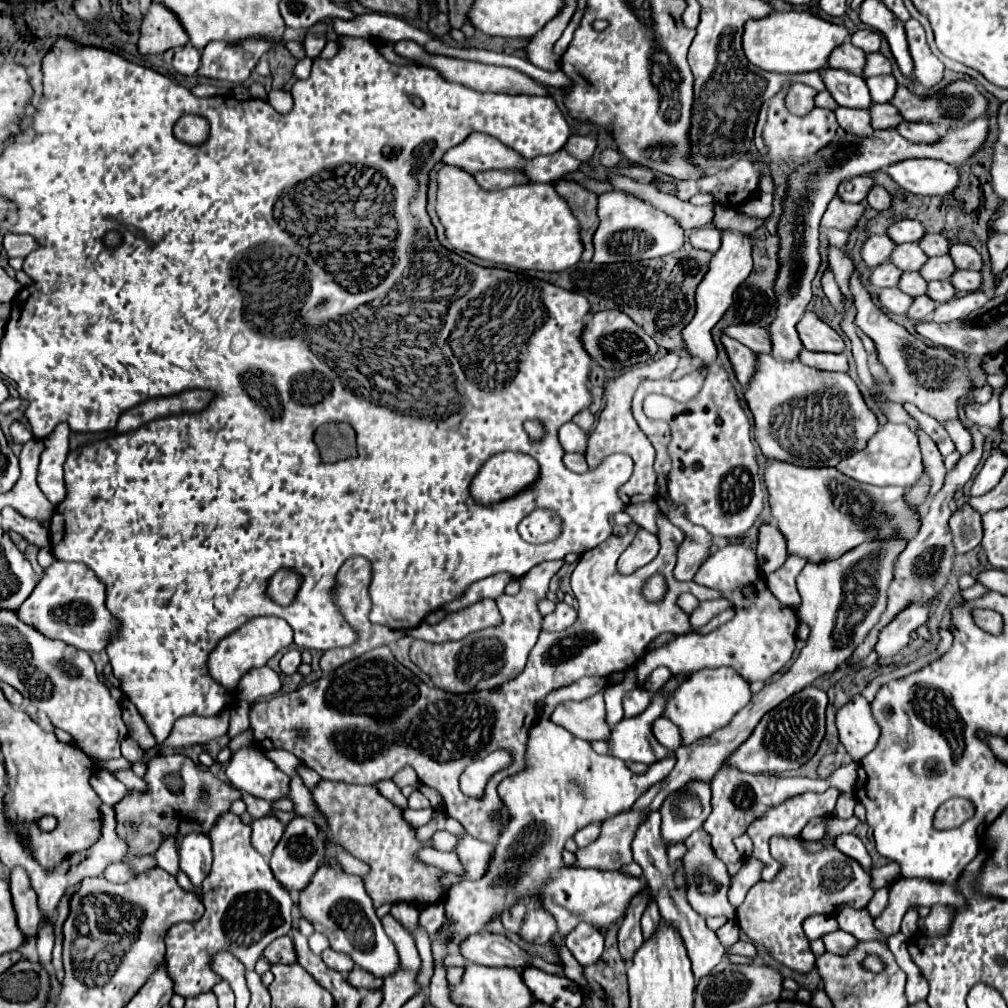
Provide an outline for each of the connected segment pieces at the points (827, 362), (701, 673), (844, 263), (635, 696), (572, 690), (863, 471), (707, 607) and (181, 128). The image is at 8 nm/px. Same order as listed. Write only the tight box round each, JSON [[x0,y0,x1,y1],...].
[[799,349,849,373],[663,667,751,745],[827,245,855,299],[623,687,651,717],[541,677,607,717],[837,423,923,487],[689,599,733,631],[175,115,207,143]]

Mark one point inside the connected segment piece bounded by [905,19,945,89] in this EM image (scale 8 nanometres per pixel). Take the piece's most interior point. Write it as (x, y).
(927, 68)

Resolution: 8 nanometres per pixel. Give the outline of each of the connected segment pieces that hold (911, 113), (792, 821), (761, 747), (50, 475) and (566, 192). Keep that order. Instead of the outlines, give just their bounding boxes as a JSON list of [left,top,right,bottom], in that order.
[[891,79,989,129],[749,787,839,881],[725,685,827,773],[37,422,70,505],[553,179,599,261]]

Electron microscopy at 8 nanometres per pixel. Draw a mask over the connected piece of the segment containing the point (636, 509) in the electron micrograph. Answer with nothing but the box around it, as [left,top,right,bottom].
[625,501,657,535]

